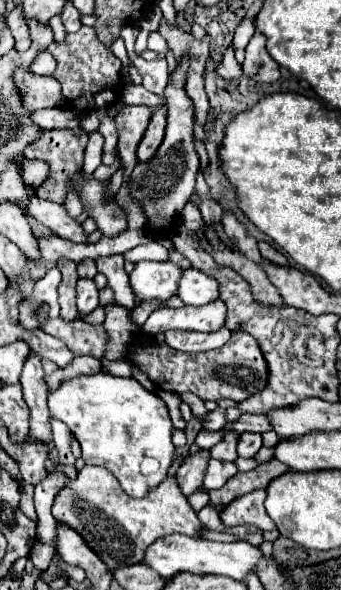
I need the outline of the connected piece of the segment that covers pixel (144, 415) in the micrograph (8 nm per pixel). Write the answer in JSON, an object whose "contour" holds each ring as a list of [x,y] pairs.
{"contour":[[[96,373],[90,377],[76,377],[60,385],[58,391],[48,393],[48,409],[50,415],[64,421],[68,429],[76,435],[82,447],[82,459],[86,465],[100,465],[116,475],[124,491],[132,497],[144,497],[158,487],[168,473],[168,467],[174,459],[174,445],[172,445],[172,421],[168,415],[166,403],[154,395],[152,391],[144,389],[132,377],[114,377],[110,373]]]}

